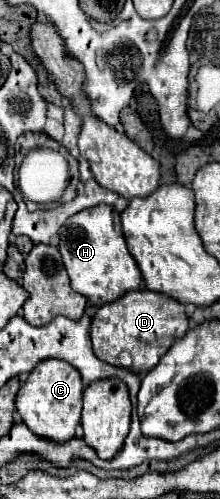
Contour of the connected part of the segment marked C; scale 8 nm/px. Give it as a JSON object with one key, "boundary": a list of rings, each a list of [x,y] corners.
{"boundary":[[[42,361],[42,365],[36,365],[26,383],[20,387],[16,409],[34,435],[54,443],[66,443],[74,437],[74,431],[80,423],[82,391],[82,379],[72,365],[64,365],[64,361]]]}

